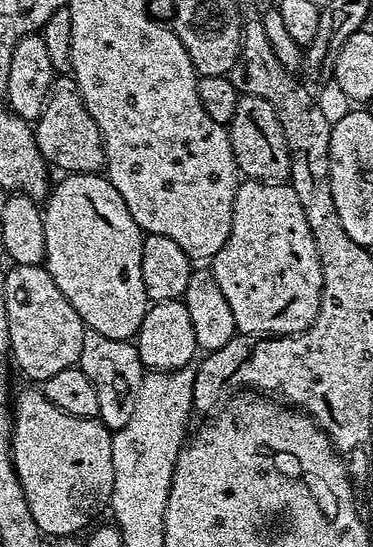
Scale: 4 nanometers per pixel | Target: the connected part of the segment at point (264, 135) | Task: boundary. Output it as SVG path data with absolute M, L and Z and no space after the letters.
M242 95L239 105L235 105L235 117L228 123L227 130L237 170L245 179L264 183L284 183L288 180L291 157L287 149L287 137L283 133L283 125L279 125L277 110L271 101Z

